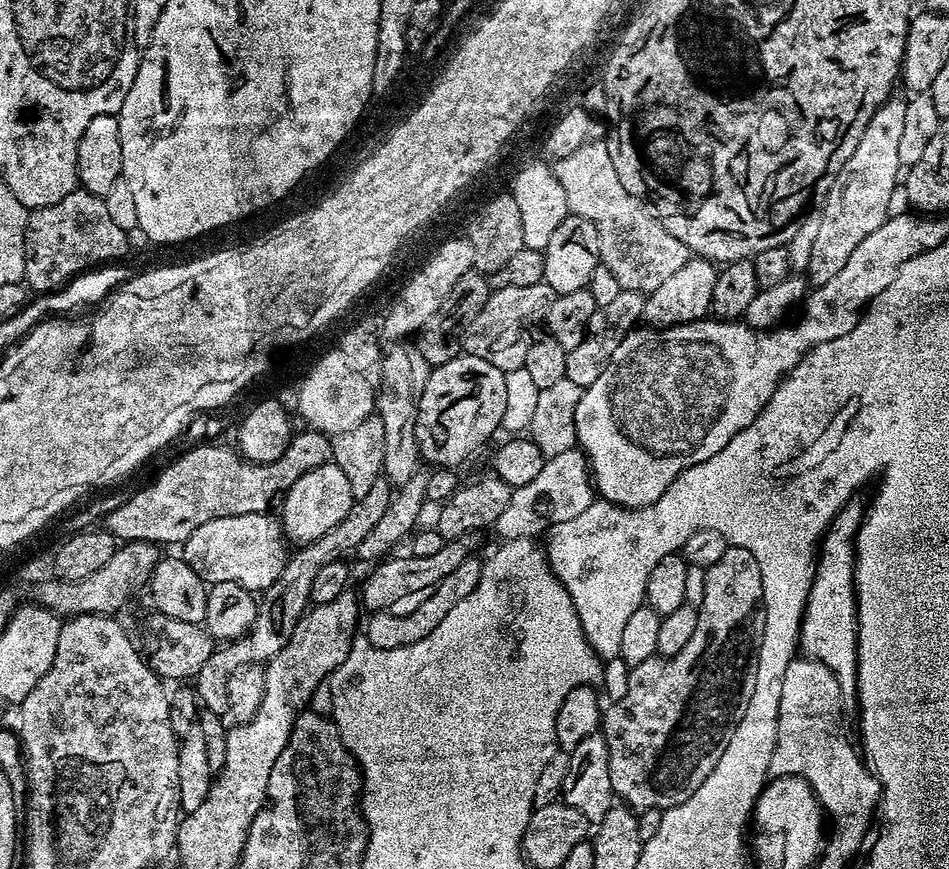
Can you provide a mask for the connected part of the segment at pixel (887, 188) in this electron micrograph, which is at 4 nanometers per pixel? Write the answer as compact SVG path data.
M899 94L889 96L866 126L862 138L858 138L854 154L846 158L846 166L842 166L824 197L818 212L821 225L814 247L810 249L810 262L806 269L807 279L813 285L830 282L830 278L846 266L846 261L861 244L862 238L874 234L874 230L878 230L878 226L882 226L893 211L892 195L898 192L902 180L898 148L902 130L905 129L907 104L908 100Z

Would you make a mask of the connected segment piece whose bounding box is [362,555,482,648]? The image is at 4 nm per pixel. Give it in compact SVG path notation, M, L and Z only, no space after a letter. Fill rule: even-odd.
M475 555L468 556L466 562L462 562L462 566L457 566L452 573L446 574L446 578L442 578L442 582L427 593L413 607L410 614L396 616L392 612L371 613L367 617L368 625L365 628L363 625L362 628L368 643L373 648L397 648L426 638L426 634L430 634L430 630L434 630L434 626L438 626L438 622L442 622L442 618L446 618L446 614L450 614L450 610L454 610L454 606L458 606L458 602L462 602L462 598L466 598L466 594L470 594L470 590L474 590L474 586L482 578L482 564L479 559L477 561L476 559Z

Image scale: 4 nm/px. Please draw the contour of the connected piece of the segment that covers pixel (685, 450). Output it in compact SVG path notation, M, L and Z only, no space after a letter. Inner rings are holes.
M715 318L695 320L667 328L636 326L625 333L617 349L606 362L606 368L602 374L589 384L588 388L581 391L574 410L576 444L588 460L595 491L603 499L609 500L611 504L620 504L623 508L644 508L645 505L652 504L660 498L674 482L674 478L678 478L678 474L682 474L698 462L706 462L710 458L714 458L714 454L718 454L718 450L722 450L722 446L726 446L726 442L730 442L730 438L734 438L734 434L738 434L754 420L764 408L769 397L772 396L773 390L788 374L785 368L756 368L756 344L759 337L760 332L757 329L751 328L749 324L740 320L717 320Z

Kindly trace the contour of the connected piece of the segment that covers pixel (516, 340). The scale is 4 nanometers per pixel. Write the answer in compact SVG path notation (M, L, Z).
M543 282L534 286L506 286L489 291L487 302L463 325L463 351L490 362L490 366L502 373L523 368L528 342L534 335L532 327L543 321L553 295L552 287Z

